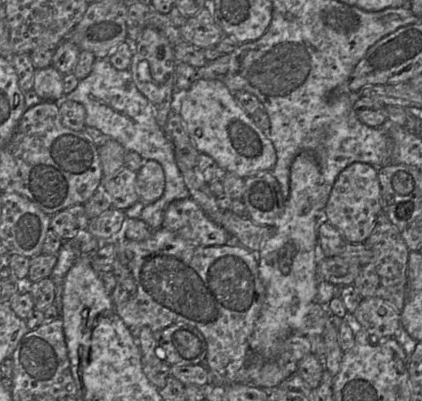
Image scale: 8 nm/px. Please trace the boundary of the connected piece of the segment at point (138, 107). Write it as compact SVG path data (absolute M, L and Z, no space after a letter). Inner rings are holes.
M97 59L90 74L79 81L78 86L63 99L82 104L86 110L85 126L98 129L116 140L126 151L137 152L144 160L158 162L164 171L165 187L162 196L143 207L139 219L153 230L162 226L166 207L174 200L189 197L184 179L176 164L174 148L155 119L149 100L137 89L130 69L117 70L108 59Z

